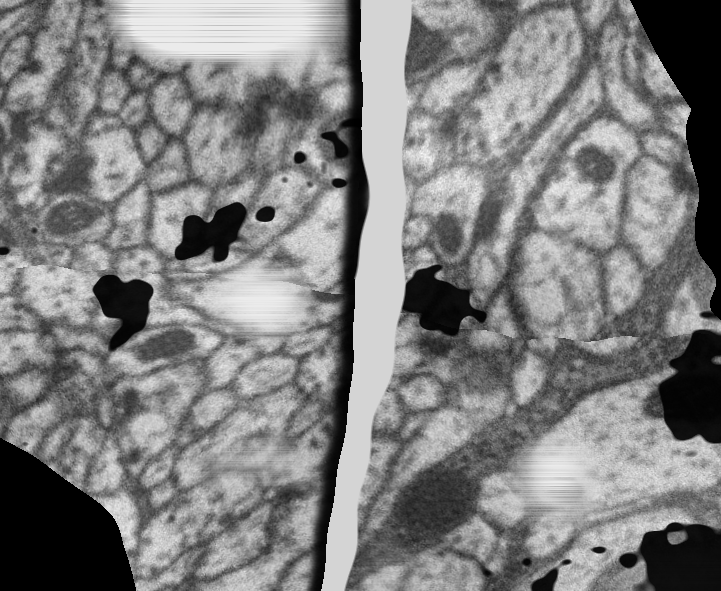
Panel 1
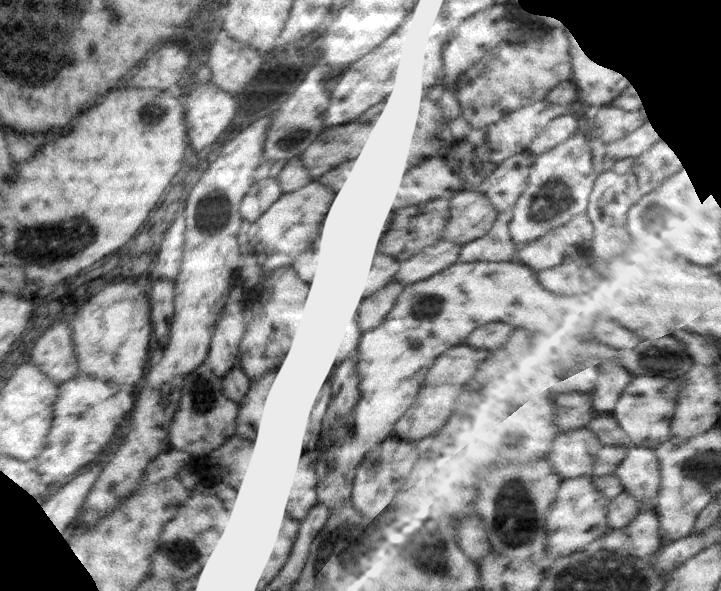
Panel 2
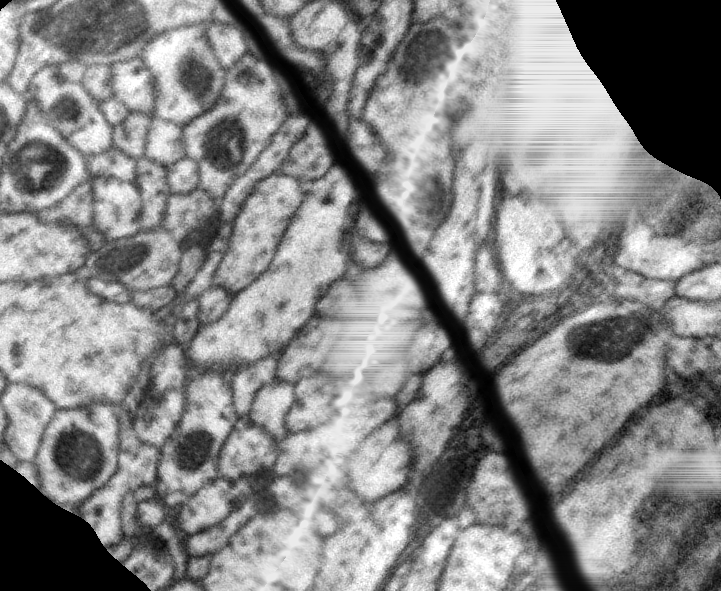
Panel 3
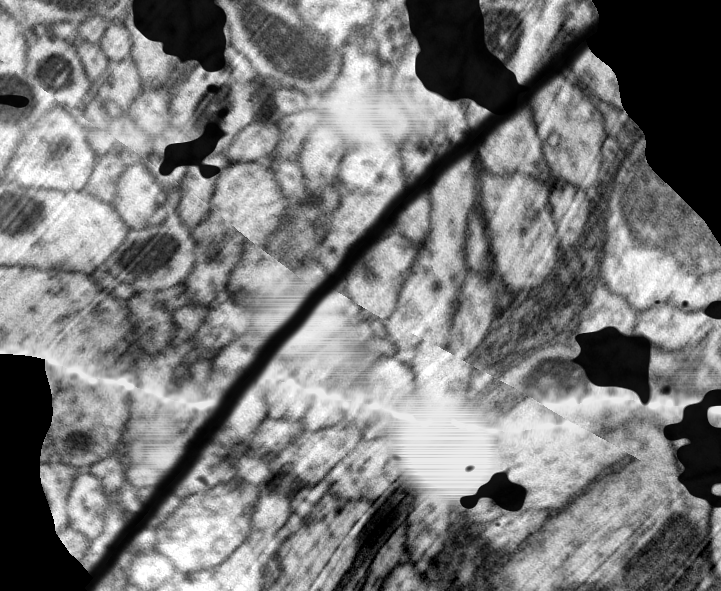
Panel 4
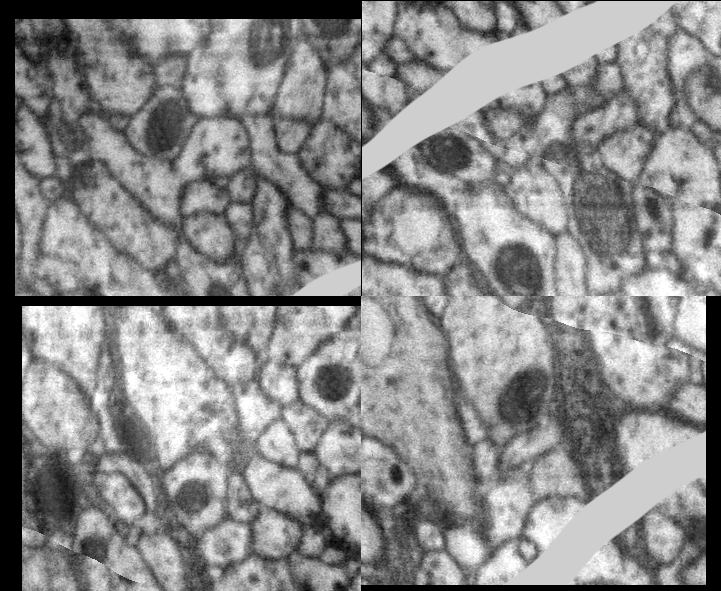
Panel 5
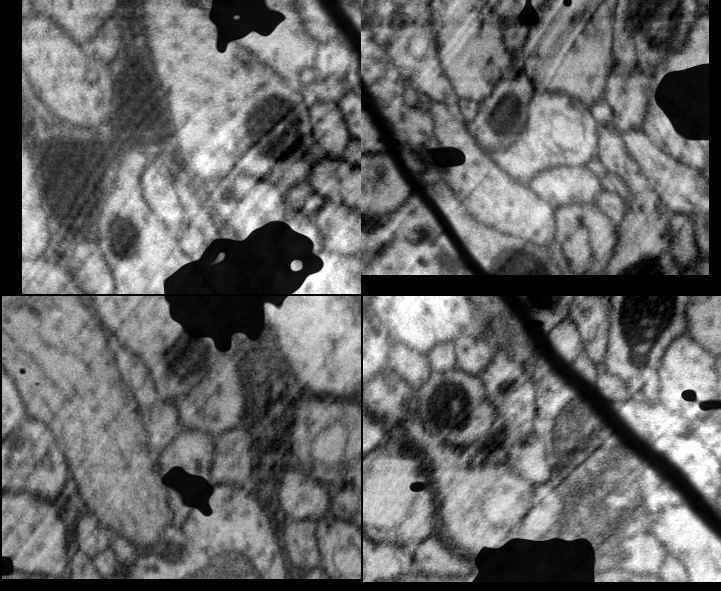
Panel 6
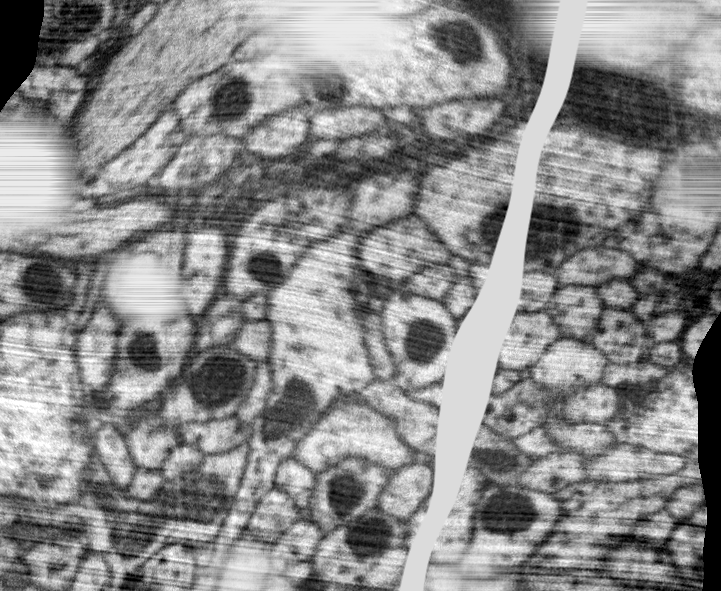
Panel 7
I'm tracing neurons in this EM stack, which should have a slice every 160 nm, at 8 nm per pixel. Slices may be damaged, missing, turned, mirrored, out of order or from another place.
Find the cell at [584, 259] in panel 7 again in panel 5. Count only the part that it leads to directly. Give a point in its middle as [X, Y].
[276, 443]

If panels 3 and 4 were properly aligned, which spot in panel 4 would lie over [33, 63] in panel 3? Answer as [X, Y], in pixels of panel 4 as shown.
[40, 18]

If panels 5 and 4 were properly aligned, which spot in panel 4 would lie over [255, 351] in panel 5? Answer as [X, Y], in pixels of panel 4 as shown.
[234, 488]

